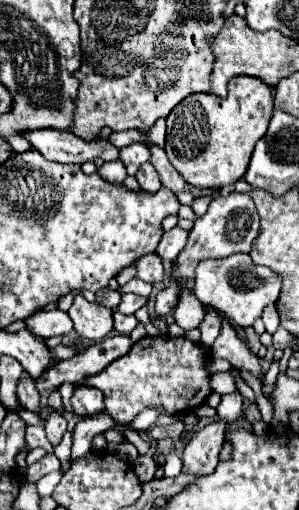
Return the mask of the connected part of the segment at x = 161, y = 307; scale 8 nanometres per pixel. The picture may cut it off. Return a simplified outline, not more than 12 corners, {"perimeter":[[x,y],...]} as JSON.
{"perimeter":[[249,194],[213,198],[157,294],[167,318],[201,260],[249,254],[259,214]]}

